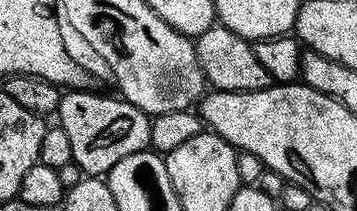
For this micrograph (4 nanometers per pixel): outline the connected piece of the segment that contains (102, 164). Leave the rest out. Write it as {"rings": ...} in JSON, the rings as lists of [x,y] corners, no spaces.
{"rings":[[[73,88],[62,93],[56,117],[63,132],[67,132],[73,162],[79,164],[87,176],[105,176],[119,164],[119,160],[123,160],[123,156],[131,156],[149,146],[151,118],[120,96],[108,98],[91,91],[89,88]]]}

